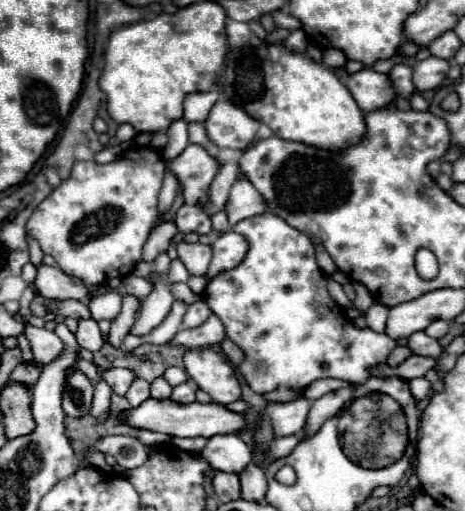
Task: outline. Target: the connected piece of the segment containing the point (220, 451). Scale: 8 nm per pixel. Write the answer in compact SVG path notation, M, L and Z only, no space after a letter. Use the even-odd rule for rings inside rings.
M234 433L214 435L200 451L200 457L214 471L240 473L252 461L252 449Z

